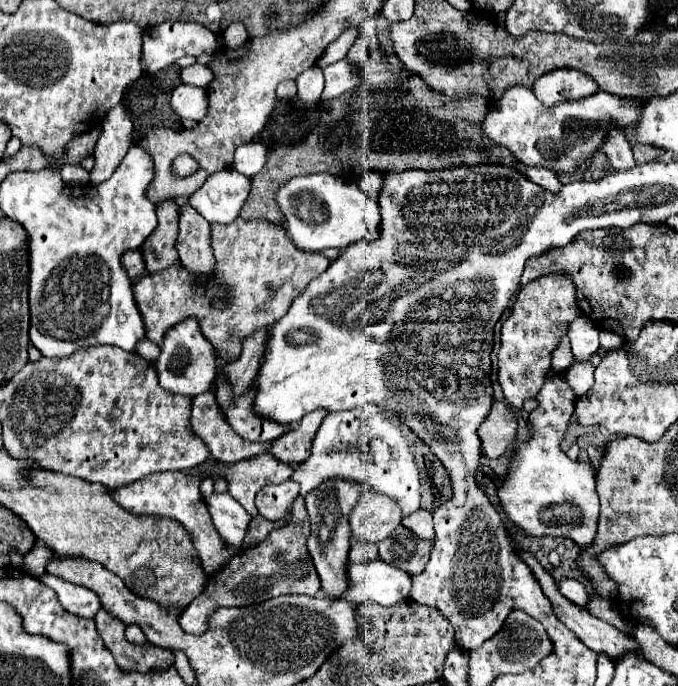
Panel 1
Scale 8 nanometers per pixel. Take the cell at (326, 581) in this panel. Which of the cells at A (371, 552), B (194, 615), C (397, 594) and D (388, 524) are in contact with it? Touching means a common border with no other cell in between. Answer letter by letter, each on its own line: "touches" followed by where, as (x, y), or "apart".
A: touches (349, 550)
B: touches (307, 546)
C: touches (347, 579)
D: touches (351, 512)

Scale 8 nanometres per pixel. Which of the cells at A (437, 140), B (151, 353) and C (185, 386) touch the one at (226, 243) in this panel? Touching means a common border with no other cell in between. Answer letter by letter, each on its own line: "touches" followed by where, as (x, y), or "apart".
A: touches (262, 220)
B: touches (153, 341)
C: touches (200, 332)

